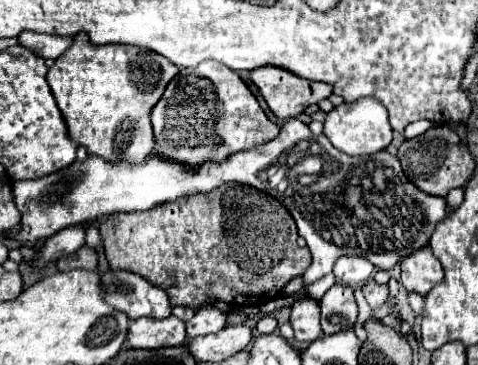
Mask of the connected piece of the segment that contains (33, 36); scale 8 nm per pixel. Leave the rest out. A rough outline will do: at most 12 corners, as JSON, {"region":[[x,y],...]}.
{"region":[[18,34],[18,42],[40,58],[62,56],[72,38],[38,34]]}

